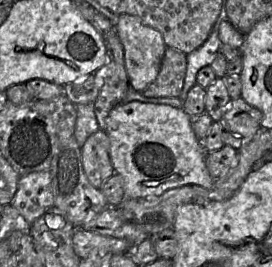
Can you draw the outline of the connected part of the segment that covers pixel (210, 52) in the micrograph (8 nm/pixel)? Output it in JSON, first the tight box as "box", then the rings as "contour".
{"box":[179,22,223,101],"contour":[[[216,22],[207,40],[197,49],[186,55],[187,68],[183,89],[179,99],[184,101],[188,91],[196,84],[196,74],[200,68],[210,66],[223,45],[218,36],[221,22]]]}

